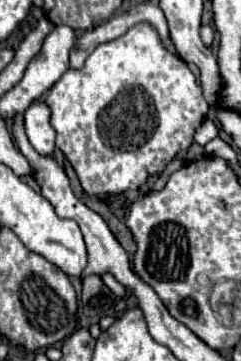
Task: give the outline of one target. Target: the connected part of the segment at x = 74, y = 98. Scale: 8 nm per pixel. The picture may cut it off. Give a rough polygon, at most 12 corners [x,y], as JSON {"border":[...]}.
{"border":[[140,22],[46,104],[84,192],[138,190],[210,108]]}

